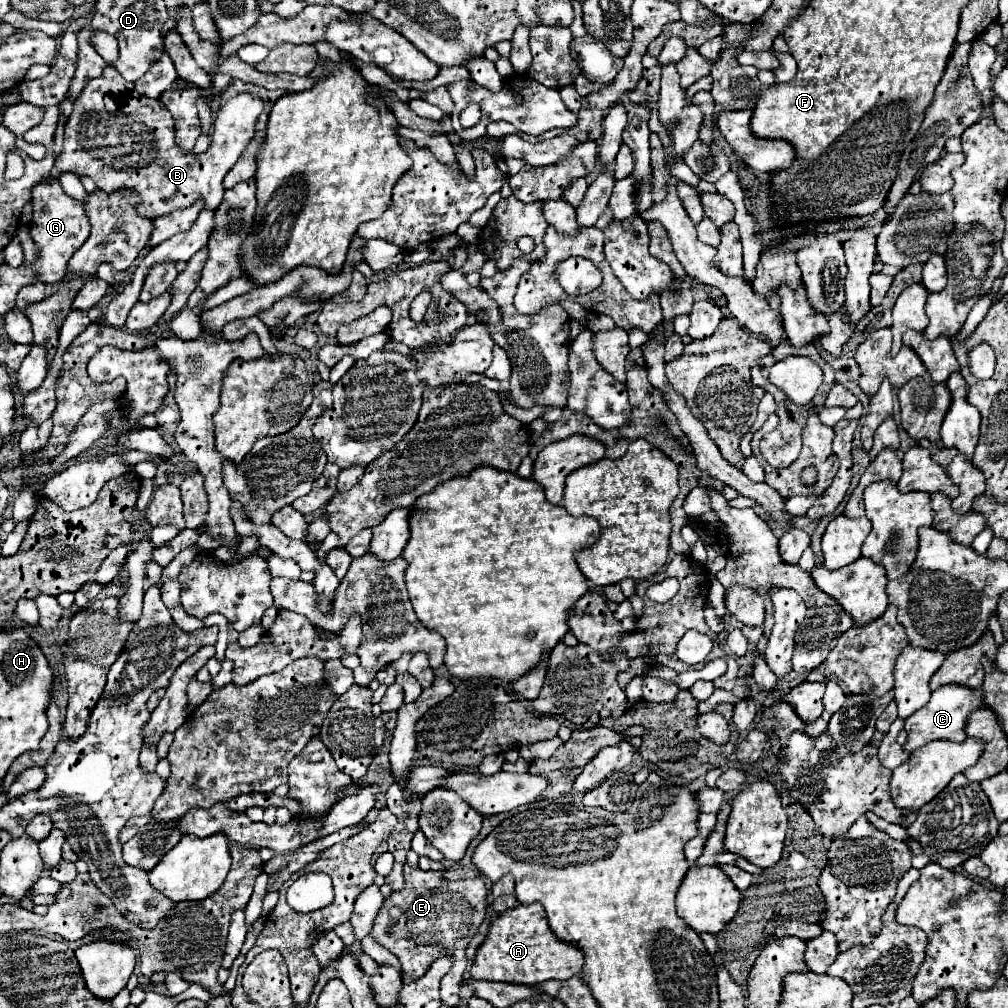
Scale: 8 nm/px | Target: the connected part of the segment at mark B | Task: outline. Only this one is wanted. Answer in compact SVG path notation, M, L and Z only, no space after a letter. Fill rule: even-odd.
M106 66L102 76L90 80L84 92L80 92L80 96L74 100L74 110L66 120L64 150L58 162L54 164L54 168L50 170L50 176L60 176L62 172L74 172L78 176L90 176L96 182L96 186L104 192L114 192L120 188L136 190L142 198L138 214L148 218L158 218L178 208L188 208L198 200L202 200L206 208L216 210L224 196L222 180L226 172L234 166L234 162L240 158L246 144L254 138L256 134L254 122L260 114L262 114L262 100L258 96L238 94L220 108L220 116L216 116L214 120L214 132L208 150L204 154L182 152L182 148L178 148L174 138L174 118L170 116L168 108L160 100L150 100L138 94L136 86L124 80L114 66Z

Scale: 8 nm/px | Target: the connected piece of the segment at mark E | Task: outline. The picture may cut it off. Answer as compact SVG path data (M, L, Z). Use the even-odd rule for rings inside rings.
M408 864L404 866L404 878L406 878L406 888L402 892L394 892L388 898L384 898L384 904L374 920L374 928L370 936L378 944L388 948L394 956L398 956L402 964L402 980L406 984L424 976L430 962L446 954L454 956L456 962L452 966L452 974L464 972L468 962L464 950L486 914L486 908L482 912L474 910L474 906L480 902L478 896L484 896L486 902L488 890L482 878L472 878L466 882L458 880L446 884L440 872L434 870L422 872L420 868L410 868Z

